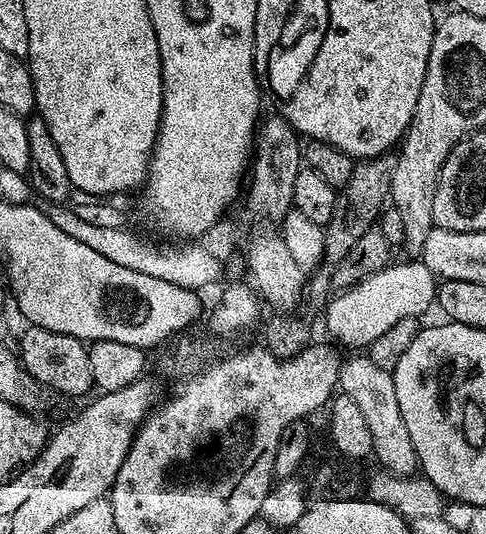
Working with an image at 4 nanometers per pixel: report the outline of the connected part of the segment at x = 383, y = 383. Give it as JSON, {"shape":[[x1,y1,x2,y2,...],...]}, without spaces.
{"shape":[[357,353,354,355,357,355,354,359,346,358,341,364,341,372,339,373,340,394,351,397,351,401,355,401,355,405,359,405,363,417,367,420,367,430,373,438,372,458,374,460,378,459,381,462,378,464,384,470,393,472,397,476,412,476,418,470,419,464,415,453,415,445,411,445,411,436,407,434,407,425,403,422,403,412,400,411,399,401,395,397,393,376,379,365,375,365,375,361,371,361,368,354]]}

